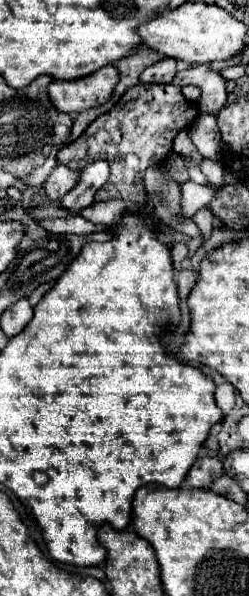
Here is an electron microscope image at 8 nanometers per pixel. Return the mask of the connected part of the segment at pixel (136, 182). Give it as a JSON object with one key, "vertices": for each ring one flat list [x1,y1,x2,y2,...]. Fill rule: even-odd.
{"vertices":[[136,85,108,113,100,115,90,123,86,133,78,141,58,151,58,163,72,171,82,171,92,161,104,159,110,163,110,179,96,195,96,201,126,199,140,207,148,203,144,189,144,171,152,165,162,163,172,151,172,143,178,131,188,129,198,117,198,105,184,99,178,85],[124,167,130,167,124,171]]}

